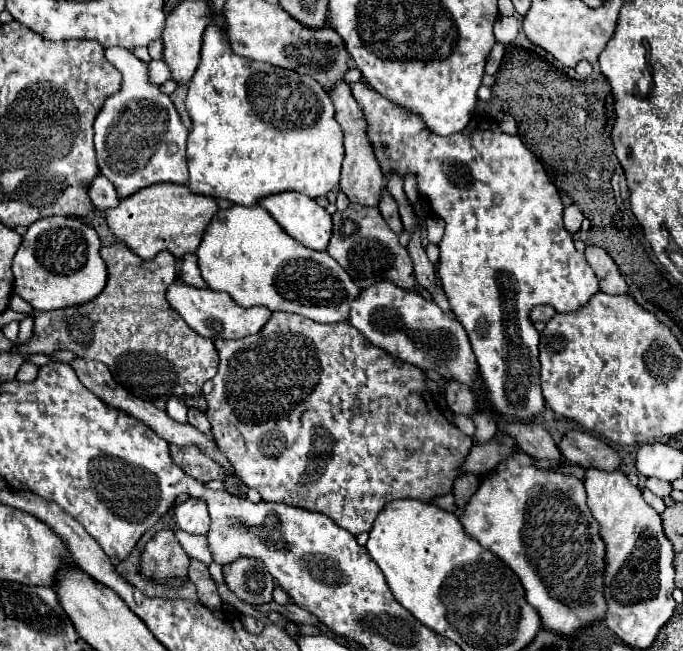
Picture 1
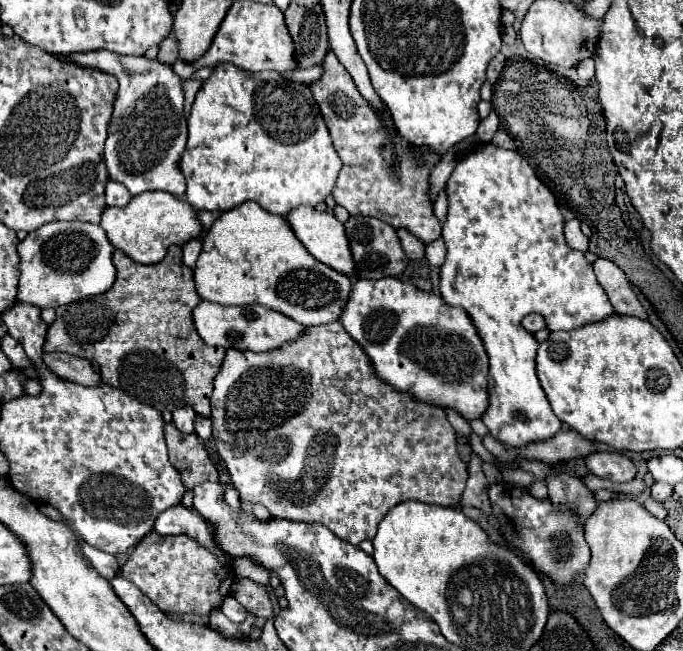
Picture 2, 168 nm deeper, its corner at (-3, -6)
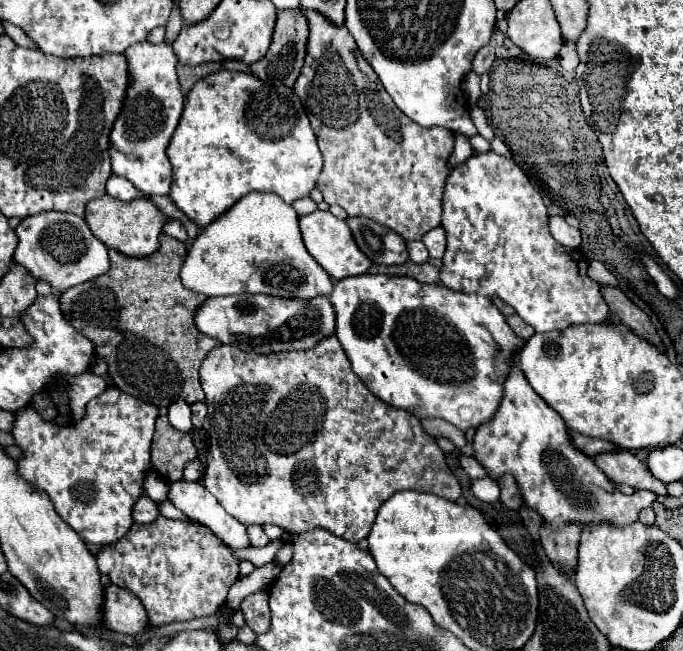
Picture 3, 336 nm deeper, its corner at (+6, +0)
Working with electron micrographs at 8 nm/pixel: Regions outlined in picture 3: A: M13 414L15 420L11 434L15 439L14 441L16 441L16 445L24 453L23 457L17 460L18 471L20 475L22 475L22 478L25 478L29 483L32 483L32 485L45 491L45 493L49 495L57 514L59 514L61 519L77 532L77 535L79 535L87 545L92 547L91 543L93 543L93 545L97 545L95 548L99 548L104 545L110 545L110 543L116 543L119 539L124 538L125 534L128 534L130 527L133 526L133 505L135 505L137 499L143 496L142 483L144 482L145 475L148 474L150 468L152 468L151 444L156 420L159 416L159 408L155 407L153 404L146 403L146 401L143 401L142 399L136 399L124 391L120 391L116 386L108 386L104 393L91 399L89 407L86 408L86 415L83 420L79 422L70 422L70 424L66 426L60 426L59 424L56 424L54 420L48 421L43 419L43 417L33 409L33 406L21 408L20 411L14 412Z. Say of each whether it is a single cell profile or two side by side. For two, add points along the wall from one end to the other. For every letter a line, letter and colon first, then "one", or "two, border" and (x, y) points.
A: one

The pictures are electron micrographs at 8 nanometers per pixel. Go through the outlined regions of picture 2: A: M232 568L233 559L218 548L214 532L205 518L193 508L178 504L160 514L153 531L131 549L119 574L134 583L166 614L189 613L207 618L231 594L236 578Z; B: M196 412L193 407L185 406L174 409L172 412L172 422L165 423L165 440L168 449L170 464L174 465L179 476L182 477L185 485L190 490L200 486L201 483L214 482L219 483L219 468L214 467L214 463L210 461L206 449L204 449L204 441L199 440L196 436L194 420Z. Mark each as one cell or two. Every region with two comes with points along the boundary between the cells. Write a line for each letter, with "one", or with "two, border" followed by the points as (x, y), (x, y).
A: two, border (153, 531), (155, 530), (162, 534), (185, 533), (203, 546), (221, 564), (231, 569)
B: two, border (173, 421), (173, 424), (179, 430), (186, 433), (195, 432)

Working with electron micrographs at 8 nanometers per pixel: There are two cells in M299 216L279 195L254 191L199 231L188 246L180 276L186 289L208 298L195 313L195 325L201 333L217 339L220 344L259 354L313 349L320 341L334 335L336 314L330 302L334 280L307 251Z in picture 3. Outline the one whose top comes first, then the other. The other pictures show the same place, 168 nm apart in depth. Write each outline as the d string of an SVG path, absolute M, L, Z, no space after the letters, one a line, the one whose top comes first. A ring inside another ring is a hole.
M250 192L237 201L229 211L220 215L210 226L199 231L197 238L188 246L187 257L181 266L181 282L186 289L209 297L236 294L273 295L277 298L310 300L317 295L330 296L334 280L307 251L299 225L299 214L279 195Z
M243 293L209 297L197 309L195 325L220 344L236 346L248 353L269 354L313 349L320 341L334 335L336 314L327 295L306 301Z

